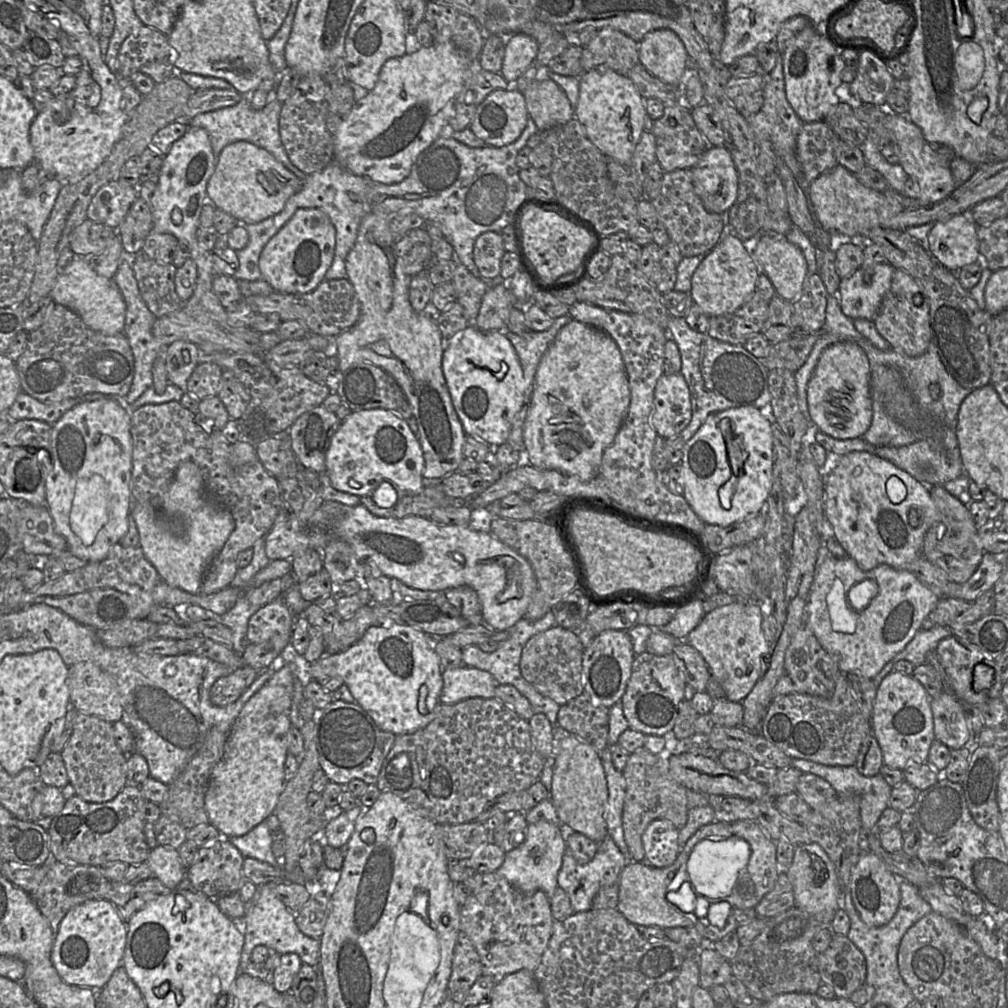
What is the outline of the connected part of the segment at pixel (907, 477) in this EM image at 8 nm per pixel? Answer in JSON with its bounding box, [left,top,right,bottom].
[825,451,941,571]

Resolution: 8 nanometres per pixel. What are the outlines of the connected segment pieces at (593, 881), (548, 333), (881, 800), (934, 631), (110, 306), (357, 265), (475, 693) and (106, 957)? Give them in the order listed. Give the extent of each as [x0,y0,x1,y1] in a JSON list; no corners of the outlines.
[[557,835,630,913],[505,314,572,406],[790,759,892,839],[872,625,953,687],[49,255,126,335],[335,213,466,483],[440,665,498,704],[52,899,128,991]]

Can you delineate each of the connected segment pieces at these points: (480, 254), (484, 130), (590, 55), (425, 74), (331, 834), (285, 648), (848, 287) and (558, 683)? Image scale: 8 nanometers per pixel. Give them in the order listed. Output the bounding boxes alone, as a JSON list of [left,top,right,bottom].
[[473,232,505,279],[469,89,527,147],[581,28,639,76],[333,42,477,184],[322,804,363,849],[245,595,295,656],[838,262,895,321],[520,625,584,706]]

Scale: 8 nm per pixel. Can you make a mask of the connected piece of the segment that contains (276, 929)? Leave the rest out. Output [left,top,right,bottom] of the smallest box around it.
[238,883,320,973]

